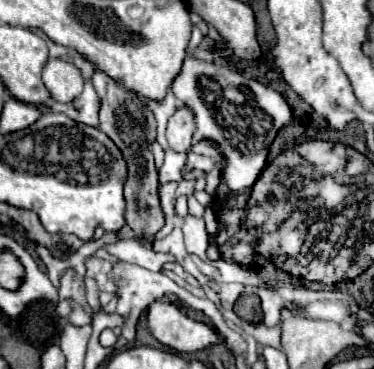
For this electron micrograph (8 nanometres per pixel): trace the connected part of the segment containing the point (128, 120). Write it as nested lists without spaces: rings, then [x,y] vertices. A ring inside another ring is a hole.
[[[94,66],[90,82],[94,84],[96,94],[100,98],[100,130],[104,130],[104,134],[108,134],[116,142],[116,146],[120,146],[128,162],[128,182],[124,186],[126,222],[138,236],[154,236],[164,224],[158,198],[158,176],[154,170],[154,156],[152,156],[152,144],[156,140],[156,118],[150,112],[144,98],[120,86],[118,80],[110,78],[98,66]]]

